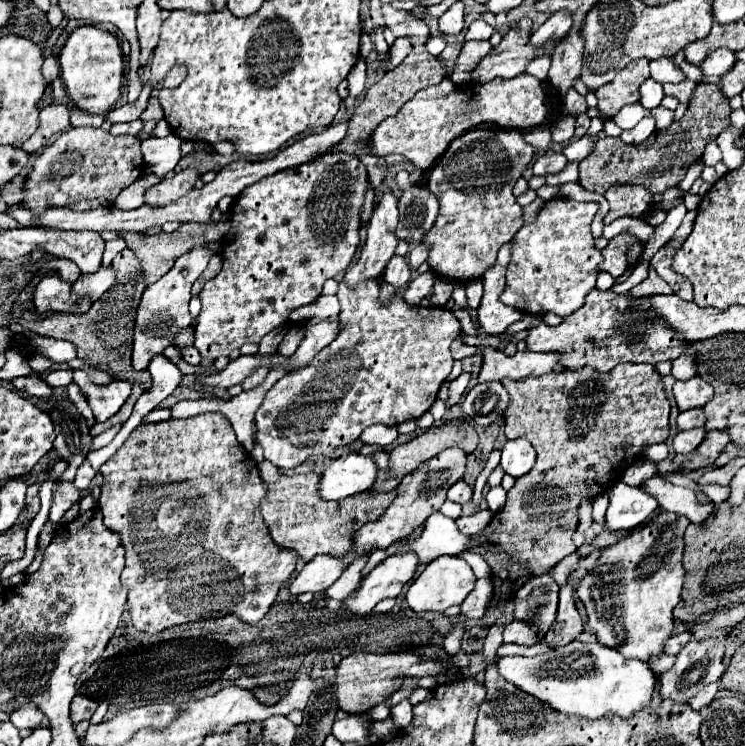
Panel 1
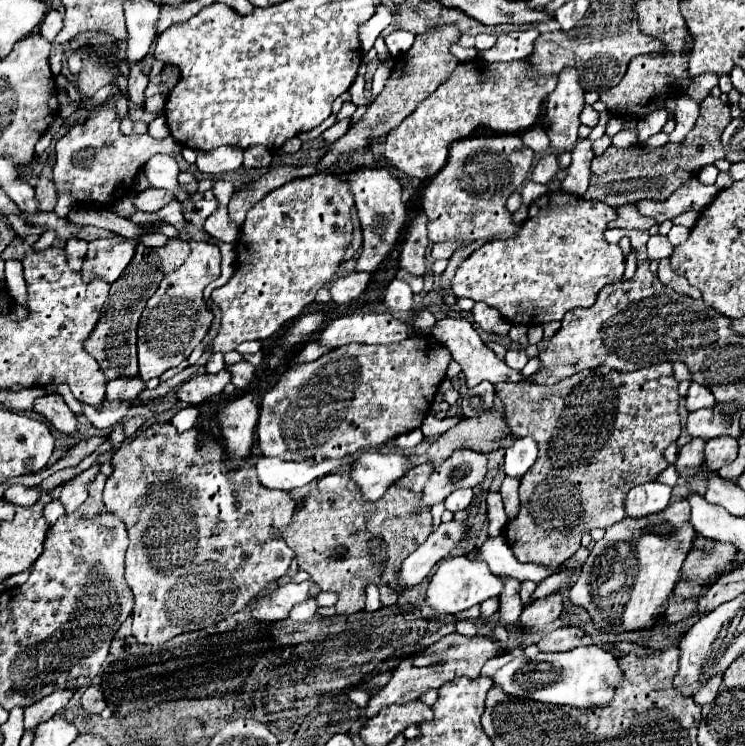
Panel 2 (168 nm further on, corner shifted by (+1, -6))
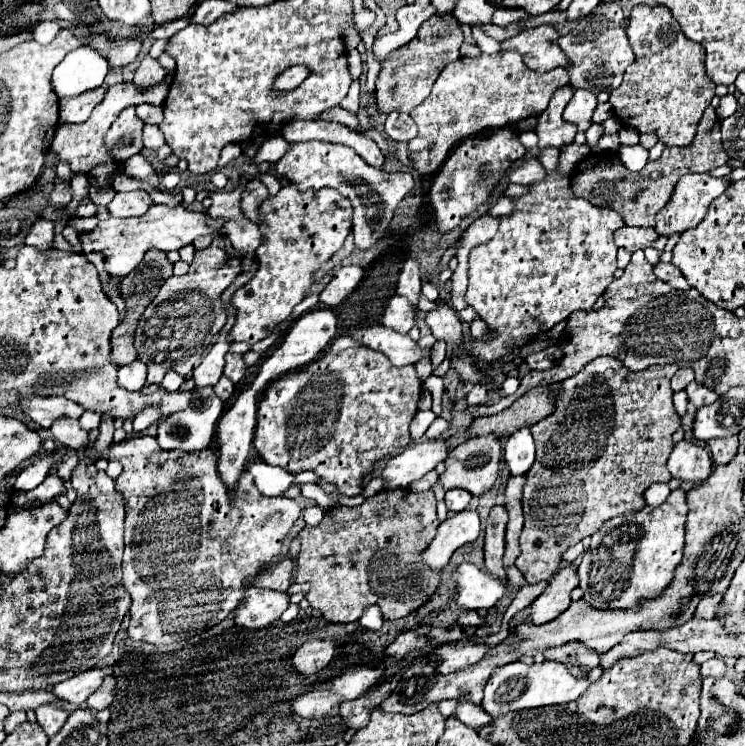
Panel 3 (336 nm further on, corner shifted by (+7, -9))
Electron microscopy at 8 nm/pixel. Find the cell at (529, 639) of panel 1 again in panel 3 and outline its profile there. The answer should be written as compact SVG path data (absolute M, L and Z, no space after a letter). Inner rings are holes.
M563 566L551 580L545 592L529 606L529 622L531 624L545 624L557 618L561 612L569 608L571 592L577 588L577 574L569 566Z

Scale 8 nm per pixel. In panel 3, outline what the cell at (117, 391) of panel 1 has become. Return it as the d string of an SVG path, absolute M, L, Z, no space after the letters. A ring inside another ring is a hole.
M141 360L131 362L129 366L121 366L117 372L117 384L121 388L143 388L145 386L145 364Z

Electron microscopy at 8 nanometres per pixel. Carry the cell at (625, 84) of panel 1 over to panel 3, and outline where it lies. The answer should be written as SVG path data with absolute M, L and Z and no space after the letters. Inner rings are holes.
M635 6L631 16L629 16L629 42L637 44L635 50L635 62L625 70L625 78L621 82L621 86L617 90L611 92L609 96L609 104L613 106L613 112L619 116L619 120L639 132L657 132L659 140L665 146L687 146L691 144L699 118L703 114L703 110L711 104L711 98L715 96L715 84L713 80L705 74L705 66L703 66L703 58L705 52L701 50L699 42L693 42L689 38L685 38L685 34L681 32L681 28L677 26L675 18L671 16L671 12L665 6ZM637 28L677 28L677 38L669 36L665 38L665 42L659 40L657 36L657 44L653 50L653 34L649 34L649 38L645 36L635 36Z

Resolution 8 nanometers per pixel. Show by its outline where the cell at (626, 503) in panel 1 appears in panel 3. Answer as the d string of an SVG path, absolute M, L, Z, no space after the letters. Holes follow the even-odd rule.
M651 484L651 486L645 490L643 500L645 500L647 506L661 506L661 504L667 500L669 492L671 492L671 490L669 490L667 484Z

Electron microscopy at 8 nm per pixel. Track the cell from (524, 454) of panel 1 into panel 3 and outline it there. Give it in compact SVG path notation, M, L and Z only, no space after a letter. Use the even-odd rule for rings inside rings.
M529 428L517 430L507 438L503 448L503 458L513 476L525 474L533 466L533 460L535 460L533 456L535 456L535 446L533 446L533 436Z

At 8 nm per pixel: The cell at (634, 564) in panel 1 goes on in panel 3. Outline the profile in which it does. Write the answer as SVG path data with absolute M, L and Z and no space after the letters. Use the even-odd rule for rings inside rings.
M677 488L669 494L669 498L657 506L645 506L637 512L621 514L611 518L605 528L601 528L591 538L589 550L583 554L583 560L577 568L579 588L583 590L583 600L597 608L597 610L639 610L641 600L651 600L661 596L661 592L673 582L675 568L681 564L683 558L683 534L685 534L685 490Z

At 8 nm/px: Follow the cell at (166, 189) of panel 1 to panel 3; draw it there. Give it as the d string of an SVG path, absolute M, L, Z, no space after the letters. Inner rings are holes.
M133 190L133 192L117 192L115 198L107 204L109 212L113 216L143 216L149 206L153 204L151 196L143 190Z

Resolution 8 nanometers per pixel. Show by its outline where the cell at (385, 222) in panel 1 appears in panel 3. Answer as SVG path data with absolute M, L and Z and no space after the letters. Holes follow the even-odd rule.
M297 142L291 144L287 154L273 164L273 168L285 176L289 182L297 184L301 190L309 188L323 188L327 184L329 188L335 188L339 194L347 196L353 204L353 234L355 234L355 246L361 250L369 250L379 238L387 234L391 216L399 202L407 196L407 192L413 188L415 180L409 172L385 172L381 168L375 168L367 164L353 148L343 144L331 144L331 142Z

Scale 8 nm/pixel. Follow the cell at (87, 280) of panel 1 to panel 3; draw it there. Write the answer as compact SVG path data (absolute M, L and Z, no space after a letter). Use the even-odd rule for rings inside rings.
M153 204L145 216L137 218L109 218L99 222L99 226L91 232L81 234L81 244L83 244L83 254L99 252L105 256L105 272L113 276L125 276L129 274L143 258L143 254L149 248L157 250L179 250L185 244L191 244L197 236L209 234L213 230L221 230L223 222L213 220L211 216L203 212L193 212L187 210L185 206L179 208L169 208L169 206L159 206Z

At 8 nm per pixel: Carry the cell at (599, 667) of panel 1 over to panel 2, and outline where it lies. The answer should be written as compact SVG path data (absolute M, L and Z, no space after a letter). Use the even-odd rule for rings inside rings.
M597 645L575 647L565 653L539 653L537 657L513 659L493 675L493 683L507 695L553 705L571 705L577 709L591 709L609 703L615 693L613 685L617 685L619 679L621 671L615 655Z

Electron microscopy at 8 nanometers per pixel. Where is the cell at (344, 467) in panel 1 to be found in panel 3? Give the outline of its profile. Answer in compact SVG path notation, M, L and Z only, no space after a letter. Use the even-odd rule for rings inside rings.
M441 440L417 442L407 446L401 454L387 460L381 470L381 478L385 482L383 490L407 488L411 482L423 478L429 470L435 468L437 462L447 458L447 444Z

